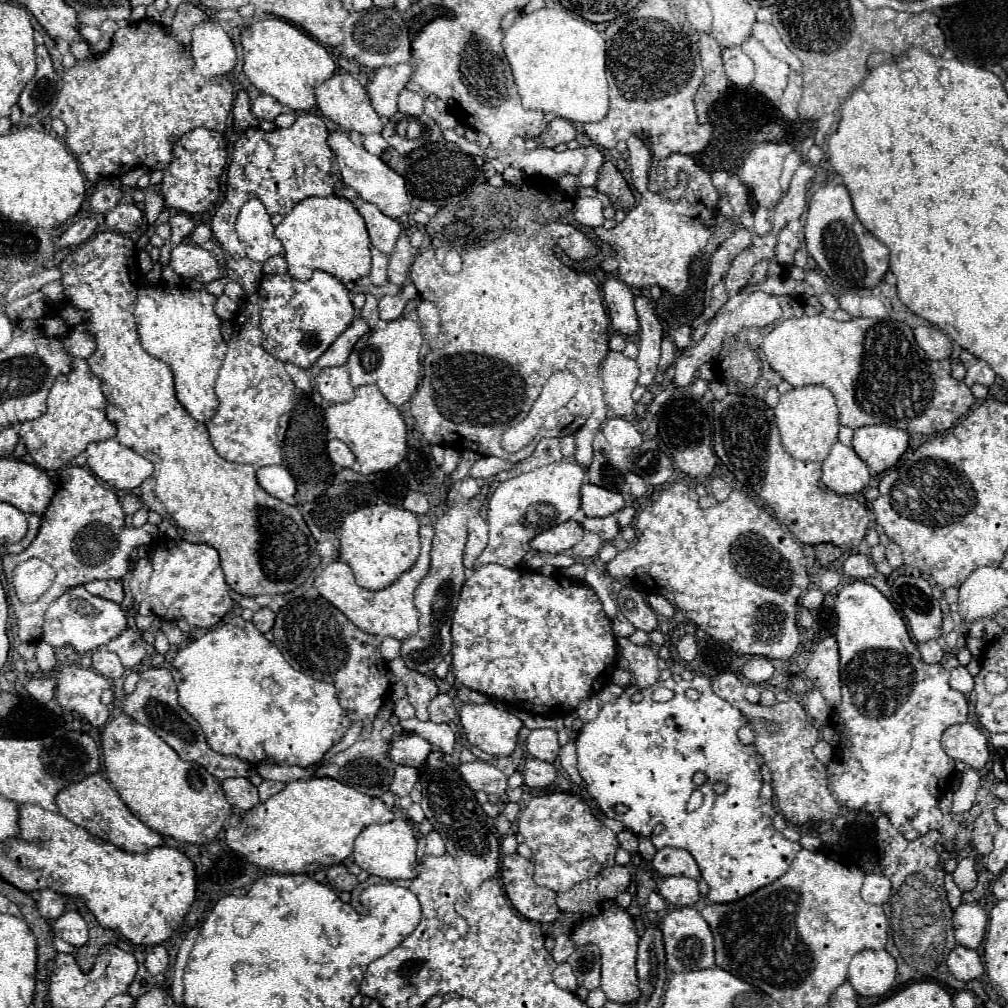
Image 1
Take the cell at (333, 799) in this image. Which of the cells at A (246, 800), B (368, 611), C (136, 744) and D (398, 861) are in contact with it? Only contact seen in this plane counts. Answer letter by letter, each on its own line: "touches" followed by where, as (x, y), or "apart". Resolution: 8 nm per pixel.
A: touches (249, 809)
B: apart
C: touches (226, 820)
D: touches (366, 827)

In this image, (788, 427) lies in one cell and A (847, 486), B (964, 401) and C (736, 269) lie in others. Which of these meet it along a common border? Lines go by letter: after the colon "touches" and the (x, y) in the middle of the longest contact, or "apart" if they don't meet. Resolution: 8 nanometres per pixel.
A: touches (828, 452)
B: touches (830, 393)
C: apart

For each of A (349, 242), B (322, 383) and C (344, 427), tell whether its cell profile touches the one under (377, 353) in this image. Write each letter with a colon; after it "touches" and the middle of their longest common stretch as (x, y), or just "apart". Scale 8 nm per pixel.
A: apart
B: touches (350, 380)
C: touches (380, 391)

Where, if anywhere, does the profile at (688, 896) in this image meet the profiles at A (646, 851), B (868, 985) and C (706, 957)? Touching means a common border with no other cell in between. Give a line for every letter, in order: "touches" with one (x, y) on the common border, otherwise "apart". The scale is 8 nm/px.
A: apart
B: apart
C: touches (683, 905)

